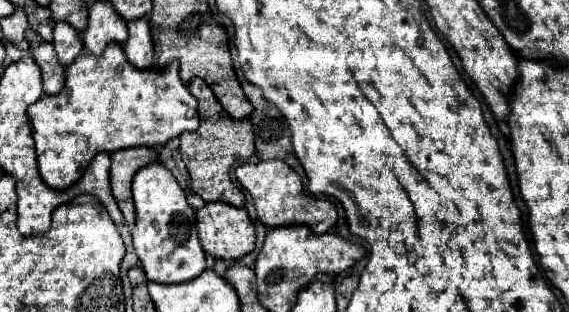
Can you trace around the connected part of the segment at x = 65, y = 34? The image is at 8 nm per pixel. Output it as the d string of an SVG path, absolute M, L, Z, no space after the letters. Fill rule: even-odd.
M55 23L55 27L53 27L53 47L55 47L55 53L61 61L61 65L67 67L83 51L83 41L81 41L81 35L75 33L75 29L71 29L71 25Z

